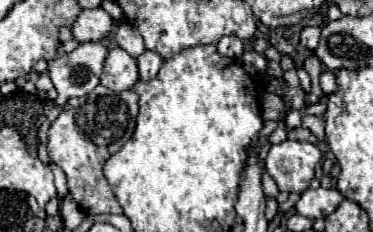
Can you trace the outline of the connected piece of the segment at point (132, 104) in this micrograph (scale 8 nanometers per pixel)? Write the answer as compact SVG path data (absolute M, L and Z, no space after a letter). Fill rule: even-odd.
M97 85L83 99L69 99L63 113L53 121L49 129L49 157L63 169L73 199L87 213L123 213L111 185L103 177L105 161L117 153L135 131L135 117L139 97L135 91L115 93L103 85Z

